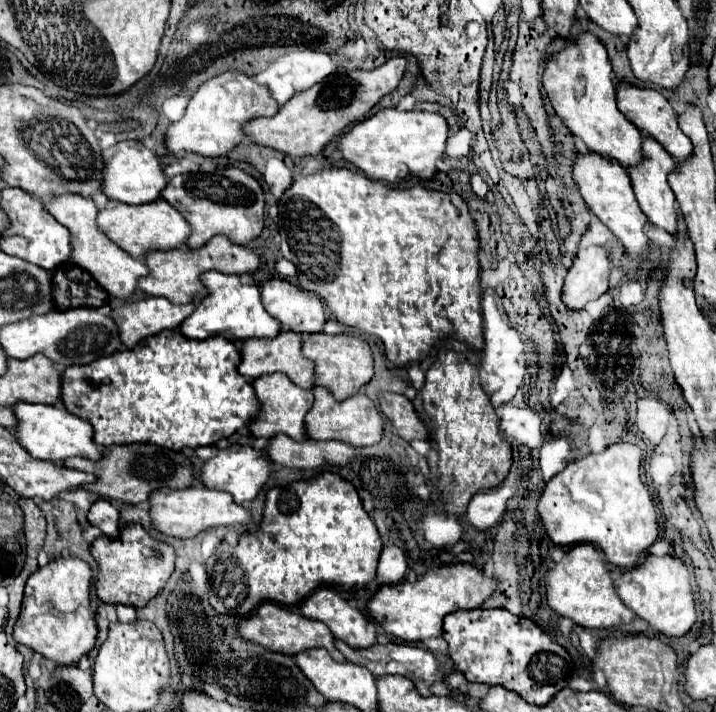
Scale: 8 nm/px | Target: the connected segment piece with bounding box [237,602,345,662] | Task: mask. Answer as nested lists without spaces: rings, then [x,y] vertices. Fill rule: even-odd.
[[[263,602],[255,614],[247,620],[241,620],[237,624],[237,634],[253,644],[259,644],[263,648],[269,648],[273,652],[281,652],[281,654],[299,654],[303,650],[309,648],[325,648],[337,662],[345,662],[343,654],[333,646],[333,634],[331,630],[317,620],[309,620],[305,616],[299,616],[299,612],[293,612],[289,608],[283,608],[279,604],[271,604],[271,602]]]

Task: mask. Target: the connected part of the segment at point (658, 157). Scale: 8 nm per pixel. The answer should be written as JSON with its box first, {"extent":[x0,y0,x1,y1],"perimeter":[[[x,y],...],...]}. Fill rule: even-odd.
{"extent":[629,136,679,234],"perimeter":[[[643,136],[643,162],[639,162],[639,166],[631,166],[629,178],[631,178],[631,186],[635,190],[635,198],[643,210],[643,214],[647,216],[649,222],[653,222],[655,226],[665,228],[669,234],[675,234],[677,228],[677,220],[679,214],[675,210],[675,196],[667,184],[667,174],[675,170],[675,158],[653,138]]]}

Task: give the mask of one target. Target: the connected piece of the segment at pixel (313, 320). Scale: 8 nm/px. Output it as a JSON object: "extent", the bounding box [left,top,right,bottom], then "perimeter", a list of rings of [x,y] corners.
{"extent":[259,278,325,334],"perimeter":[[[271,278],[259,284],[263,308],[279,318],[283,328],[299,334],[321,332],[325,326],[325,306],[319,296],[289,284],[283,278]]]}

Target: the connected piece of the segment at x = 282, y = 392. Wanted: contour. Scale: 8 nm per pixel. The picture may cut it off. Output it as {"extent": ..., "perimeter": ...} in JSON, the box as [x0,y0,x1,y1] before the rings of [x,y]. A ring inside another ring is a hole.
{"extent":[249,374,313,442],"perimeter":[[[265,374],[263,378],[253,380],[255,396],[259,398],[259,418],[249,424],[249,430],[255,438],[271,438],[275,434],[287,434],[289,438],[301,442],[305,440],[305,428],[303,418],[309,412],[309,406],[313,404],[313,392],[301,390],[295,386],[285,374]]]}

